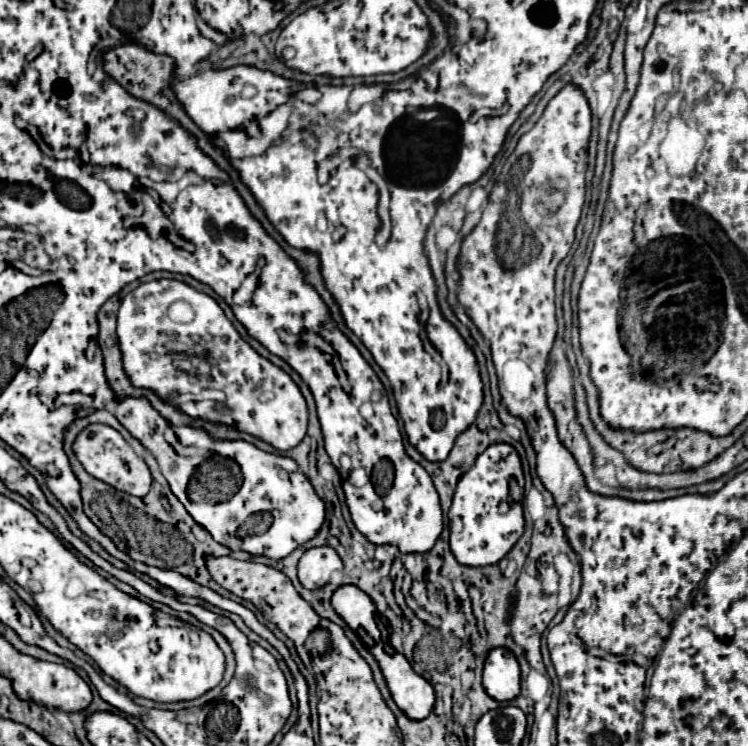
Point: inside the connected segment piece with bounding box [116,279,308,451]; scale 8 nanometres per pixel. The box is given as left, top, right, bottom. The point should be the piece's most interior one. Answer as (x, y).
(158, 354)

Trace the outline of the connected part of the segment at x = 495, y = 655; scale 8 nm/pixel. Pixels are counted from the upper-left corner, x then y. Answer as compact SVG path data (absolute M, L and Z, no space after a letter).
M492 649L484 663L484 689L486 693L500 701L514 701L520 695L520 667L512 651Z

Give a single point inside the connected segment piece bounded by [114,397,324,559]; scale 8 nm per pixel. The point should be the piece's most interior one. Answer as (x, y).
(268, 478)

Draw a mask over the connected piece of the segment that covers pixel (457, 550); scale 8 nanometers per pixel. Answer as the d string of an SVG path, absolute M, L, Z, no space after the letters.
M506 443L490 445L477 457L472 469L460 477L452 507L448 511L450 549L460 565L468 565L468 567L494 565L512 549L522 536L525 528L521 504L524 491L520 489L524 485L518 485L520 477L524 477L520 457L514 451L514 447Z

